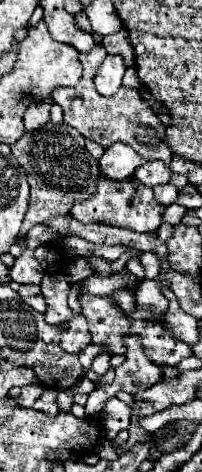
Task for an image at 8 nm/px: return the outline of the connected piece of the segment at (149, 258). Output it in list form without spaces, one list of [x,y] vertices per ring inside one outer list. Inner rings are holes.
[[[145,252],[140,257],[142,265],[145,269],[145,278],[154,279],[160,272],[160,261],[158,256],[152,252]]]

